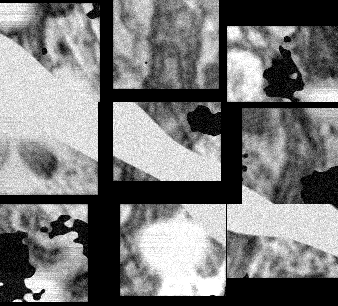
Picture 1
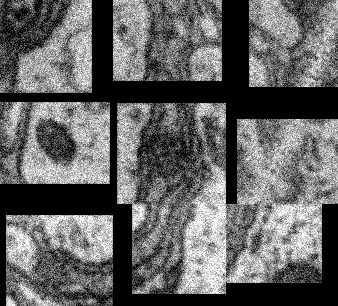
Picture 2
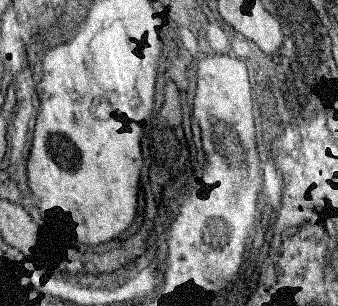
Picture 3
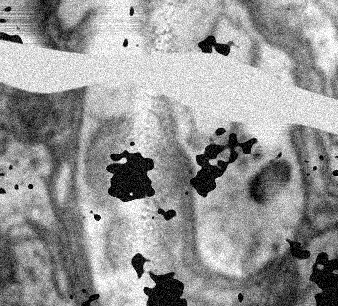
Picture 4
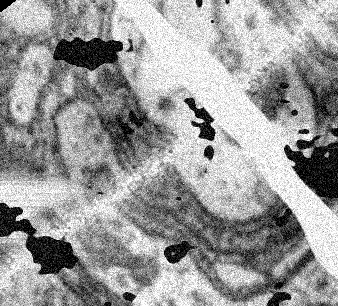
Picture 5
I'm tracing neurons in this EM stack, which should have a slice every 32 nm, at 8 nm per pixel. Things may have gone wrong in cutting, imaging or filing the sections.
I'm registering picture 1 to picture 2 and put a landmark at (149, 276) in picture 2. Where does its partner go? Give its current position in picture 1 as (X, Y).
(135, 275)

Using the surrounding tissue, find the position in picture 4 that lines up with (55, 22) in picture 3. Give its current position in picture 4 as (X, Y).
(284, 24)

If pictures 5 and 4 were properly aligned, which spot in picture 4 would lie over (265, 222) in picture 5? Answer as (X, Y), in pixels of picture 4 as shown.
(238, 287)

